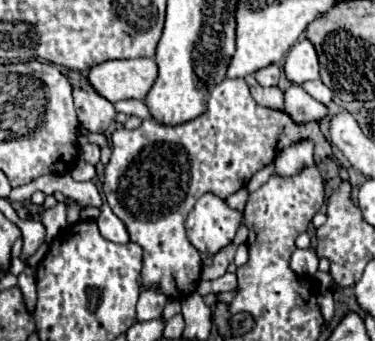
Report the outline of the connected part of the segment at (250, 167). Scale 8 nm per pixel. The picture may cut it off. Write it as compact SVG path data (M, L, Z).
M224 79L218 83L210 97L208 97L208 109L200 117L180 123L180 125L164 125L156 119L146 119L138 129L116 129L112 133L112 157L104 167L104 195L106 203L114 211L118 219L124 221L130 241L138 243L144 249L144 267L142 267L142 287L160 285L160 289L172 297L172 299L184 299L196 289L196 281L200 279L200 253L198 249L188 241L184 231L186 215L192 211L194 203L200 195L206 191L214 191L222 199L236 193L240 187L244 187L250 177L268 165L278 151L282 151L288 143L296 139L314 139L316 143L316 161L322 161L330 157L330 145L320 133L320 127L316 123L294 123L286 113L272 111L268 107L260 107L250 91L244 79Z

